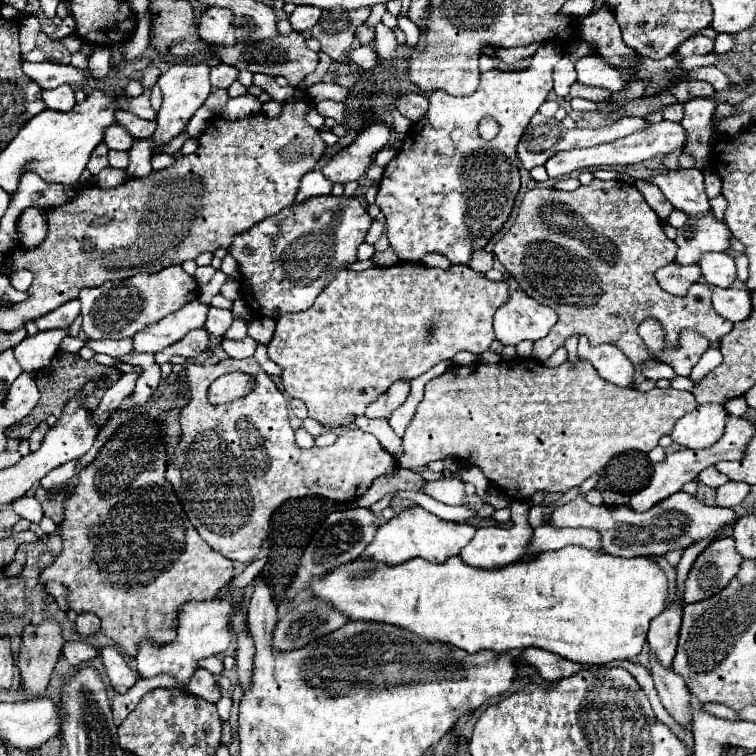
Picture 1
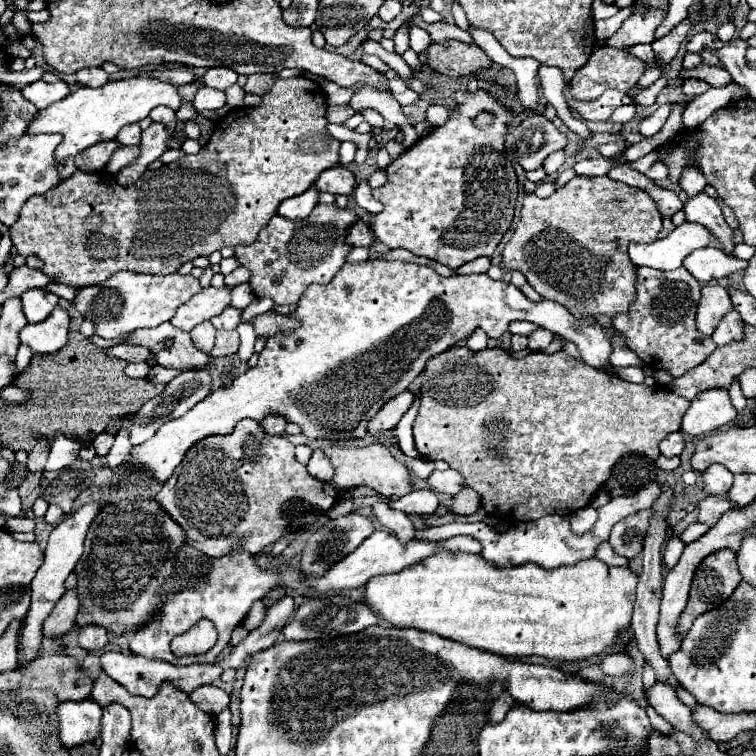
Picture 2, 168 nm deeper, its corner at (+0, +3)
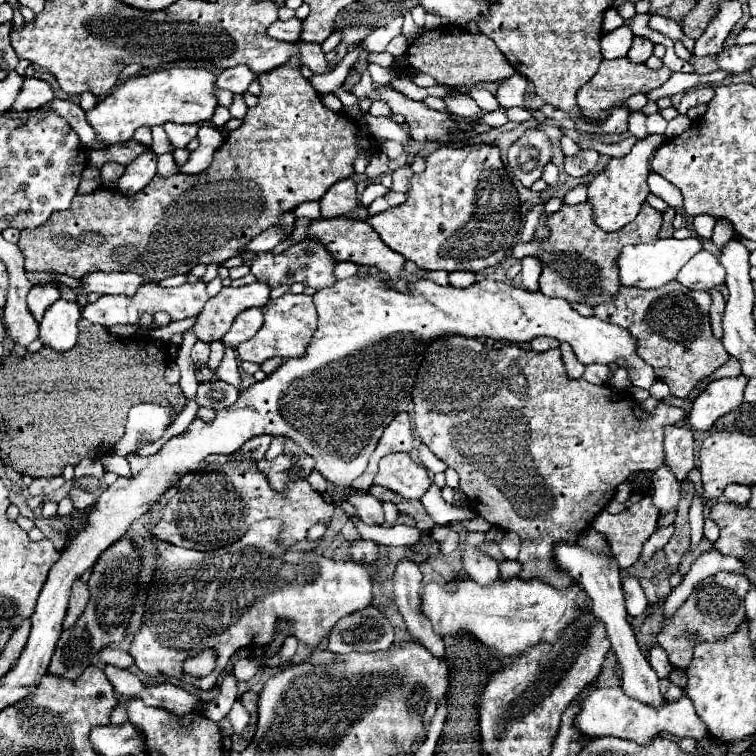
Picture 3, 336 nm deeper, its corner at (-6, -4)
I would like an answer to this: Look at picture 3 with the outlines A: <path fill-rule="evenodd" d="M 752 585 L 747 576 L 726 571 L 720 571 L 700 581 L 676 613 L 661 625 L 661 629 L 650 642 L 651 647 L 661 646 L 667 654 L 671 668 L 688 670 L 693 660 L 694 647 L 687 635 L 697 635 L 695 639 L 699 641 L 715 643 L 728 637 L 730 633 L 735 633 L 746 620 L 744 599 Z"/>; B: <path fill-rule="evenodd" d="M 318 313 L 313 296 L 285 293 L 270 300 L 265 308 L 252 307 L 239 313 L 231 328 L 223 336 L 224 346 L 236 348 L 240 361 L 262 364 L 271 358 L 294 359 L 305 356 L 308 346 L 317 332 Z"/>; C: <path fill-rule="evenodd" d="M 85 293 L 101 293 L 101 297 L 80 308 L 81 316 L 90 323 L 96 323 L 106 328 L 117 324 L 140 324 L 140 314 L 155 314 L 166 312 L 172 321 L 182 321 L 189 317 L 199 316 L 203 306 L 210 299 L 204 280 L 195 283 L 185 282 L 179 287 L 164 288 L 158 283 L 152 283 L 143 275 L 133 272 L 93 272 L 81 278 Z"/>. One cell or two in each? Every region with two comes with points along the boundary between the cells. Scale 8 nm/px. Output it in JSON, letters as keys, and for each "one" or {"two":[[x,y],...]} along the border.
{"A":"one","B":{"two":[[263,308],[262,324],[250,338],[244,340],[237,348]]},"C":{"two":[[150,282],[143,284],[133,295],[125,293],[102,294]]}}

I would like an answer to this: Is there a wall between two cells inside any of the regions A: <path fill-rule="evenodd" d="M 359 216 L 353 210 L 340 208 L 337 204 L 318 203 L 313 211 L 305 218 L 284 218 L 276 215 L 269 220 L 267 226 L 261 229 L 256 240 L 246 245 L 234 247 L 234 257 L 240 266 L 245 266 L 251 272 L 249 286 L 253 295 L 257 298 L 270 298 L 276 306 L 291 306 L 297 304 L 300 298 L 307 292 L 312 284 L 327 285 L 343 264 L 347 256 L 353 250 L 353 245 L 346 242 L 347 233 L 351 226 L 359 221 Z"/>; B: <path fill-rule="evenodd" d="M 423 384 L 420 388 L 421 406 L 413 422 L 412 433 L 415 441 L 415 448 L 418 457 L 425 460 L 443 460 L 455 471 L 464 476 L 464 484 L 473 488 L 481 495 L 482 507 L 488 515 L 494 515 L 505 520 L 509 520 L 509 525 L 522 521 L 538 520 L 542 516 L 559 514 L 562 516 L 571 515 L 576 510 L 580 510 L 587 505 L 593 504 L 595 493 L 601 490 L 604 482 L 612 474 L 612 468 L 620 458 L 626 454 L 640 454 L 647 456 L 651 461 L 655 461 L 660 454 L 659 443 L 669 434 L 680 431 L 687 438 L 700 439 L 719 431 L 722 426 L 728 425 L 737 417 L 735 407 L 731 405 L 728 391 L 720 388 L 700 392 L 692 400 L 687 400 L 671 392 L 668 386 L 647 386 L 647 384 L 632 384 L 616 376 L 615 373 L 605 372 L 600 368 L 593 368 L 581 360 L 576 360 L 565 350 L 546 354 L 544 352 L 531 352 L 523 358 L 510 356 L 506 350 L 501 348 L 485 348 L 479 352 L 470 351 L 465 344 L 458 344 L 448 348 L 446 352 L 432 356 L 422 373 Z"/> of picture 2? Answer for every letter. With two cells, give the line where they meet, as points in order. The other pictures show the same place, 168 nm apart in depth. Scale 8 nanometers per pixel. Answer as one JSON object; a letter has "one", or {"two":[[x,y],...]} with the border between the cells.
{"A":"one","B":{"two":[[690,401],[688,408],[682,415],[680,430]]}}

